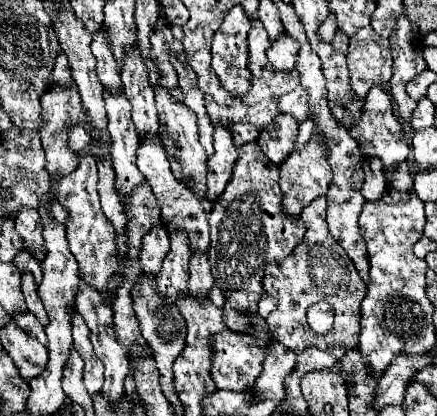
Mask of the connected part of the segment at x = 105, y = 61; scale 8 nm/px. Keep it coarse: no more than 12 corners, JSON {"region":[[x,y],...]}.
{"region":[[93,35],[97,77],[113,93],[121,91],[119,63],[107,35]]}

